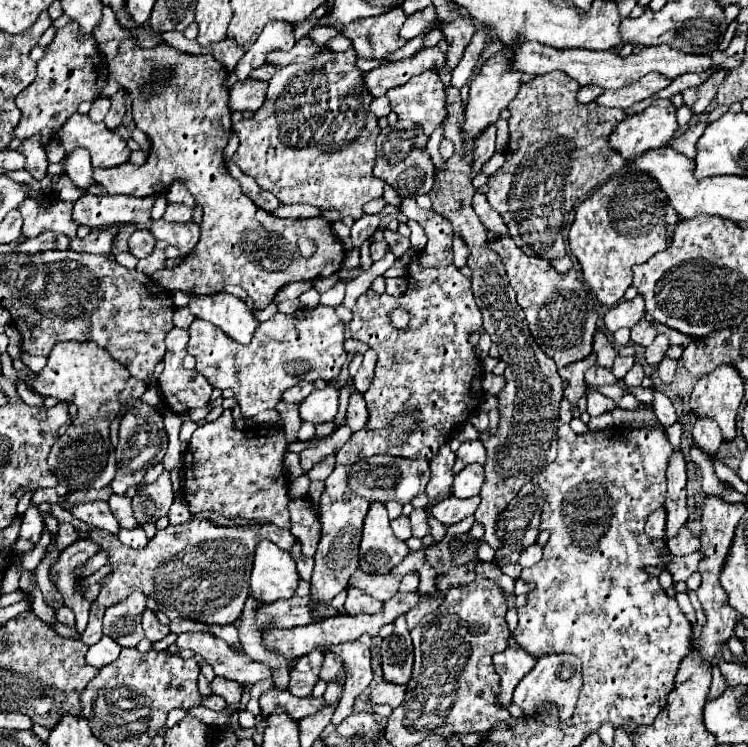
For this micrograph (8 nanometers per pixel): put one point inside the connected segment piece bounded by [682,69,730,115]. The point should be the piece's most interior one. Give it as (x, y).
(696, 99)

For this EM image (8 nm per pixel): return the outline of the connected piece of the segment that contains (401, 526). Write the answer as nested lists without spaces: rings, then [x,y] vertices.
[[[400,515],[398,519],[394,519],[392,521],[392,529],[394,529],[394,535],[398,539],[402,539],[402,541],[406,541],[408,537],[412,537],[410,535],[410,519],[406,515]]]

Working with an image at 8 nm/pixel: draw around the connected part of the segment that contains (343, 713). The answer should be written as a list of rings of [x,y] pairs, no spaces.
[[[362,635],[360,639],[352,641],[352,643],[344,643],[330,647],[330,651],[337,653],[346,663],[348,669],[348,677],[352,677],[352,681],[344,683],[344,691],[342,691],[342,699],[332,715],[332,723],[340,725],[354,707],[354,701],[360,693],[364,693],[364,689],[370,685],[372,681],[372,669],[370,669],[370,635]]]

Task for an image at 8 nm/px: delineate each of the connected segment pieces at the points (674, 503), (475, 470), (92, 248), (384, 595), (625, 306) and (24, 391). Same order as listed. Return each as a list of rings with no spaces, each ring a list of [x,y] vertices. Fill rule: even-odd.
[[[674,451],[668,461],[668,493],[666,503],[668,511],[668,525],[666,525],[666,539],[674,537],[688,521],[686,509],[686,461],[682,451]]]
[[[470,465],[464,467],[454,479],[454,495],[460,499],[468,499],[480,493],[484,483],[484,467],[482,465]]]
[[[122,225],[118,227],[108,227],[108,229],[94,229],[88,237],[84,239],[70,239],[70,245],[68,249],[70,251],[84,251],[84,253],[94,253],[94,255],[100,255],[100,253],[110,253],[112,249],[112,241],[114,241],[114,235],[122,229]]]
[[[358,571],[356,575],[352,575],[350,585],[376,597],[378,601],[388,601],[392,595],[398,593],[400,581],[400,575],[368,575],[364,571]]]
[[[634,297],[632,301],[620,301],[620,305],[612,307],[606,317],[604,317],[604,329],[608,333],[614,333],[622,327],[634,327],[642,317],[646,315],[644,311],[644,301],[638,297]]]
[[[22,381],[18,383],[18,395],[22,397],[22,401],[26,403],[26,405],[42,405],[44,403],[44,397],[40,397],[38,393],[34,393],[34,391],[30,391]]]

